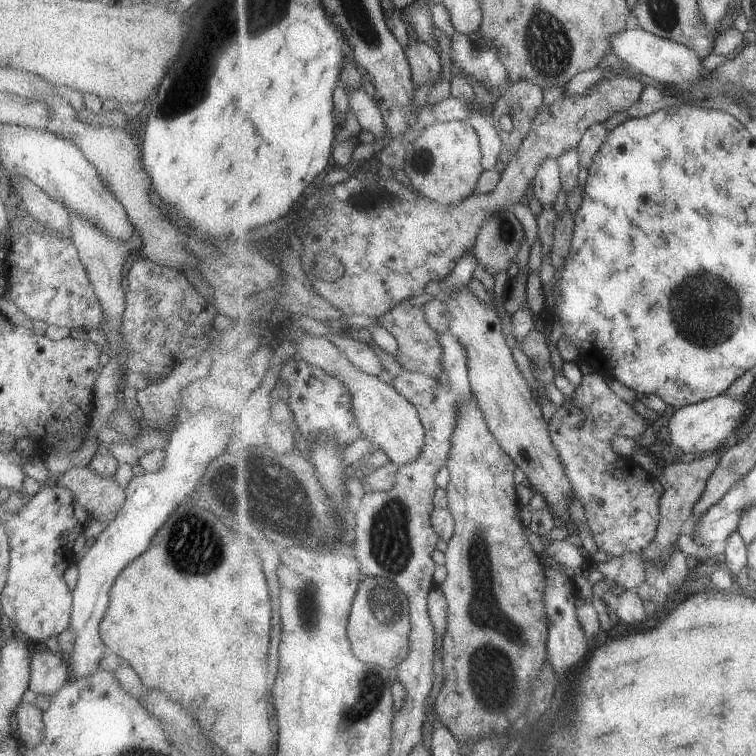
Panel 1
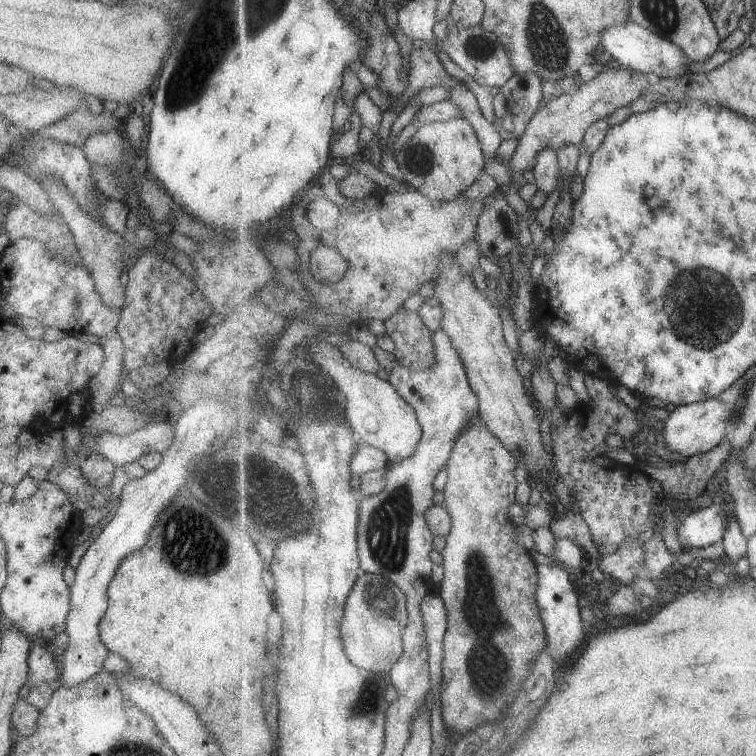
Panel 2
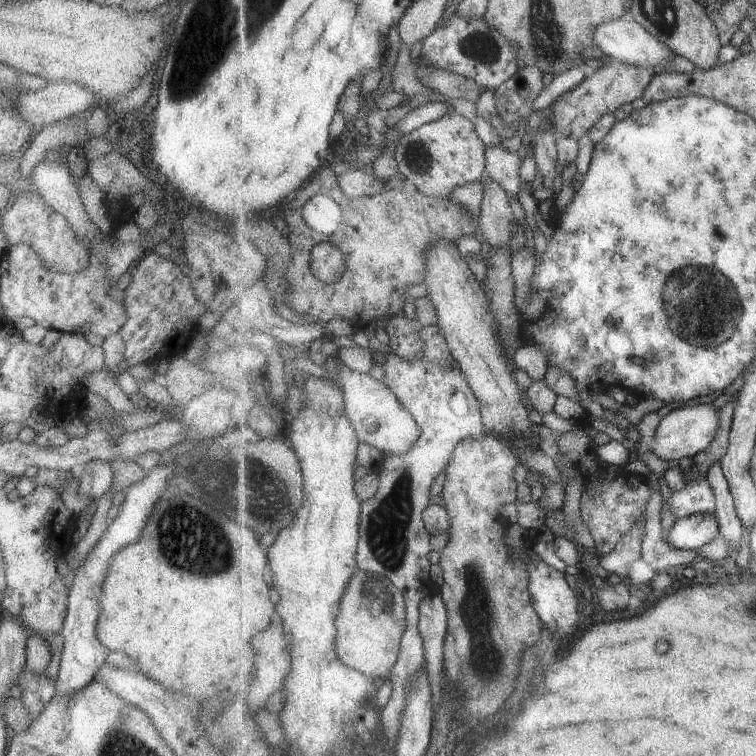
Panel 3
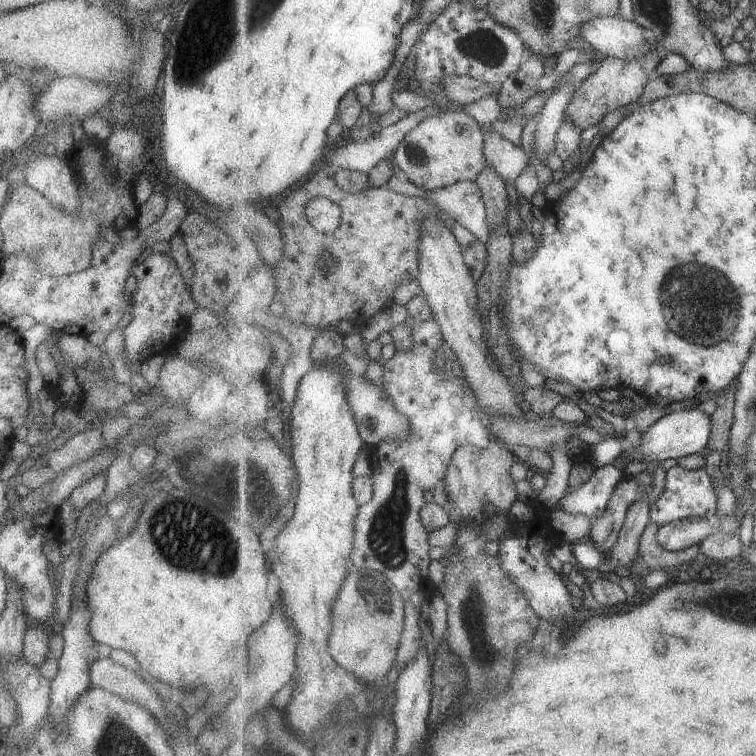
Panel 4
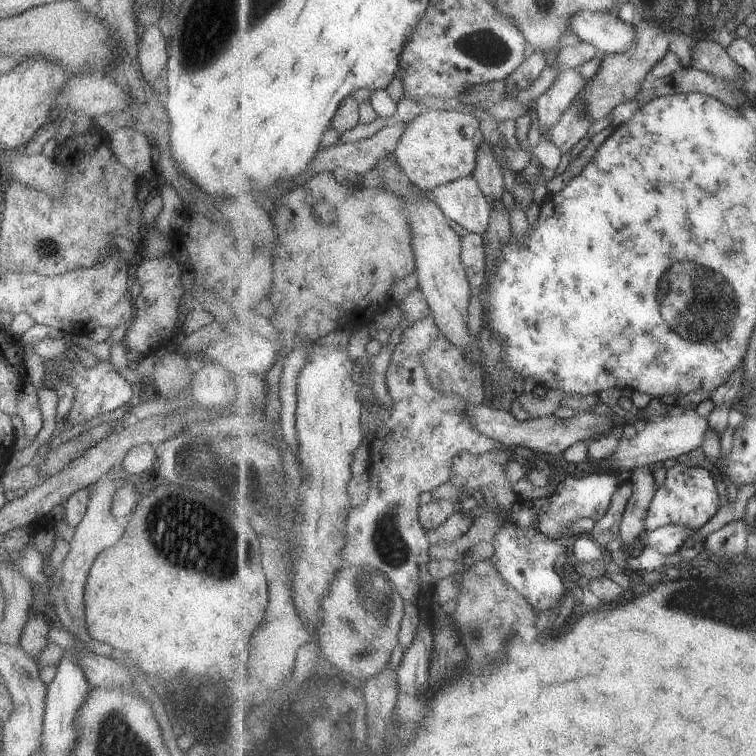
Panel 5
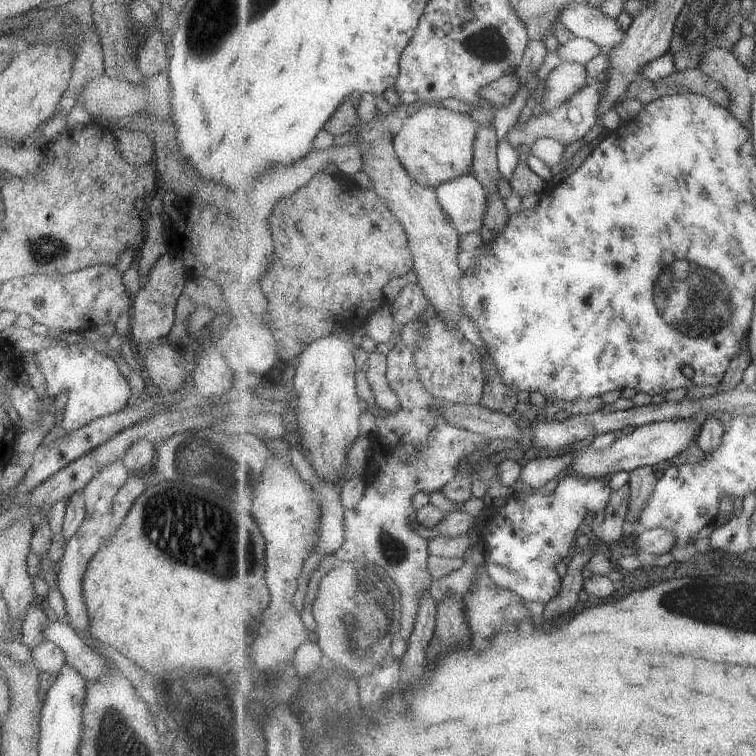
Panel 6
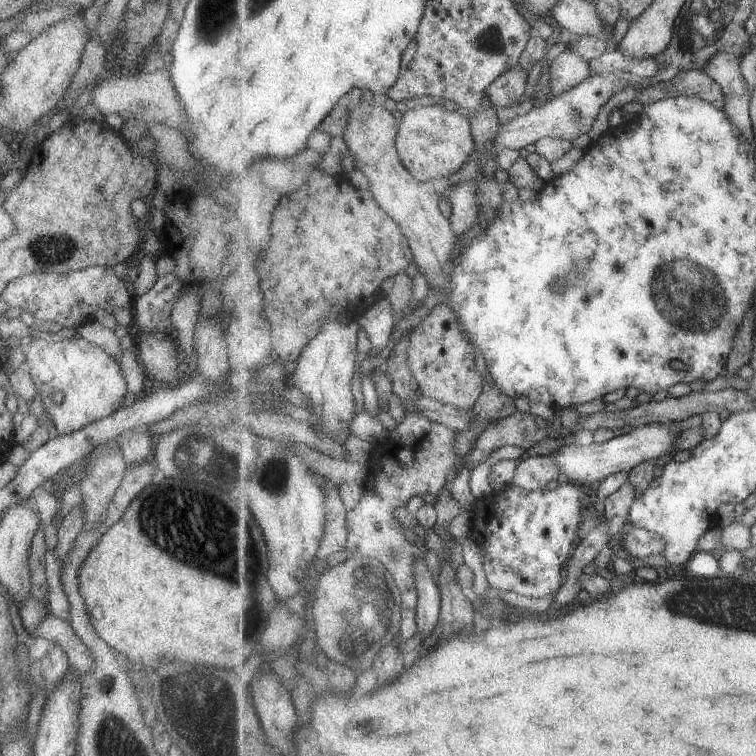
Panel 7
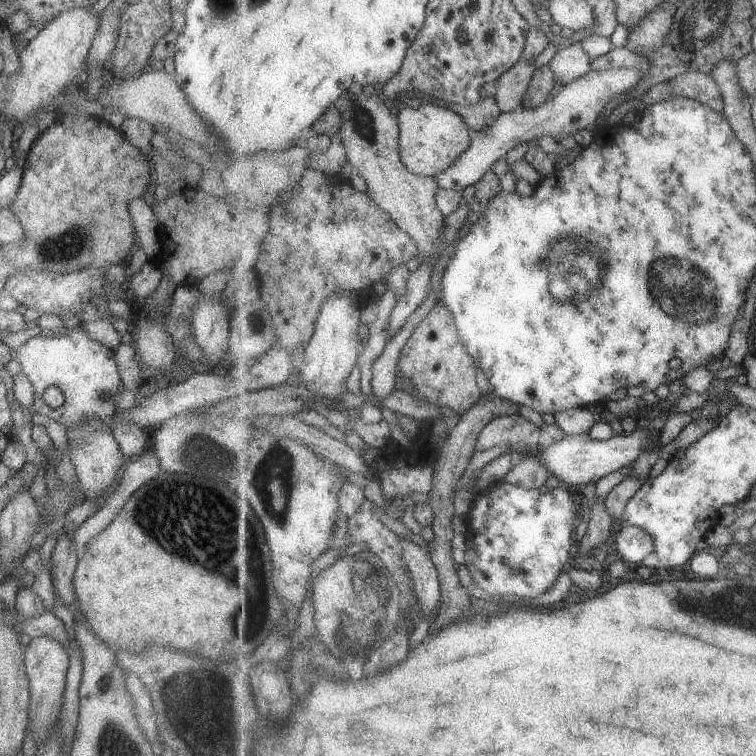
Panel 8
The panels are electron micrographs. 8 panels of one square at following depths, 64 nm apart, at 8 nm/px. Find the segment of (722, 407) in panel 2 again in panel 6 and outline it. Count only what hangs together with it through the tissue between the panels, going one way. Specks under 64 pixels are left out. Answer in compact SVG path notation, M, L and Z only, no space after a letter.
M692 418L651 422L636 427L631 434L618 438L609 448L603 450L595 450L589 443L583 443L579 447L577 445L576 449L580 449L580 452L573 458L570 467L583 478L609 478L620 470L630 473L642 466L663 466L677 454L696 445L701 427L702 424L697 424Z

